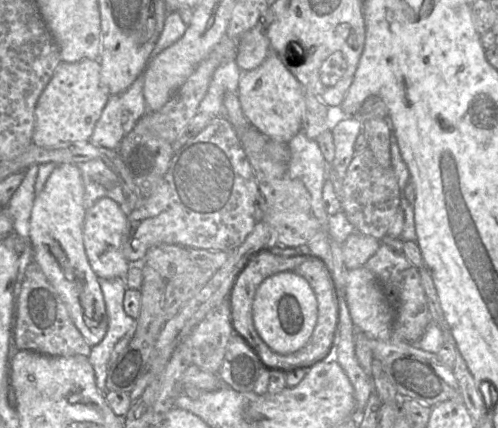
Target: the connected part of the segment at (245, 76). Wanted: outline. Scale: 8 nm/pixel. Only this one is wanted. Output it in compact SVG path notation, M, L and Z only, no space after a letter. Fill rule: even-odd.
M269 58L257 69L243 72L236 94L249 124L266 137L288 143L301 131L305 90L279 59Z

